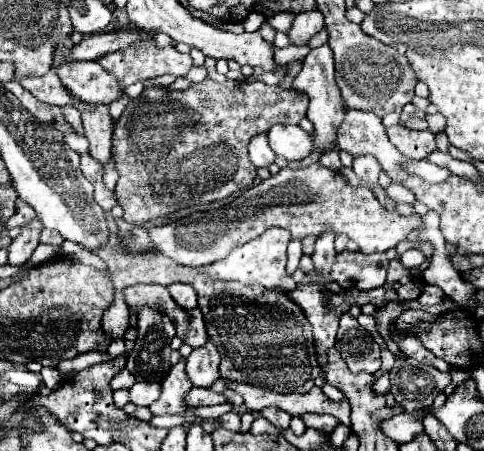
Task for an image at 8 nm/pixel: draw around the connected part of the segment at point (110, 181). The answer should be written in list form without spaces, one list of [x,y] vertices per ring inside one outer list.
[[[111,157],[108,165],[106,165],[105,174],[103,176],[104,183],[107,188],[115,188],[117,180],[119,179],[118,172],[114,167],[114,158]]]

